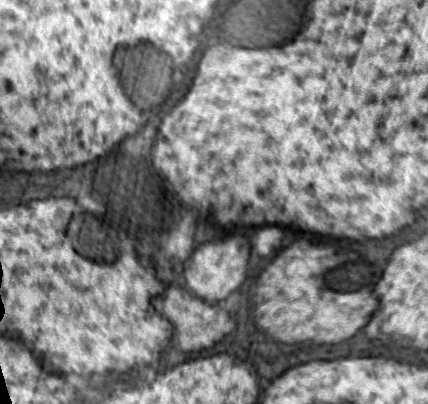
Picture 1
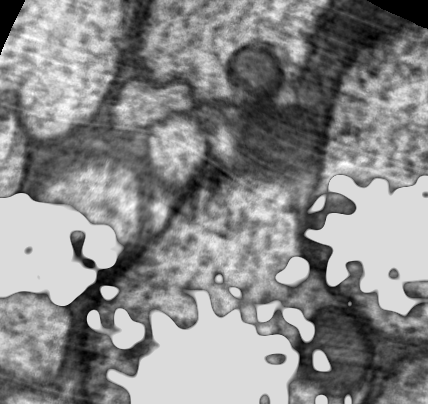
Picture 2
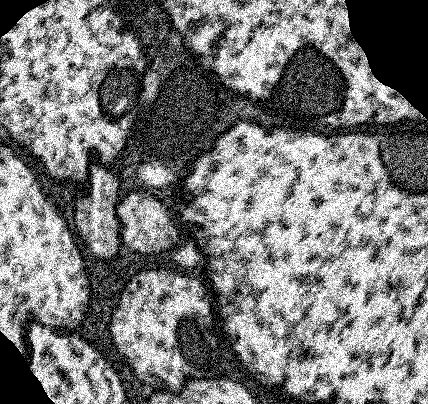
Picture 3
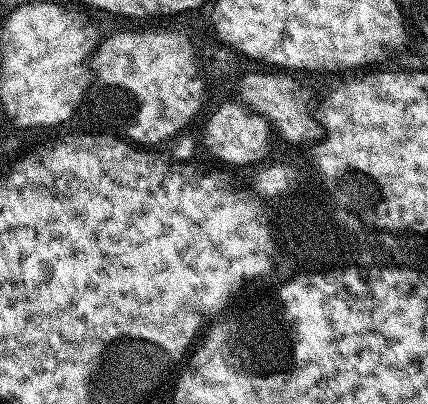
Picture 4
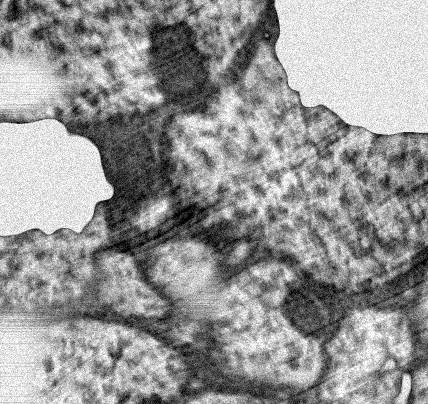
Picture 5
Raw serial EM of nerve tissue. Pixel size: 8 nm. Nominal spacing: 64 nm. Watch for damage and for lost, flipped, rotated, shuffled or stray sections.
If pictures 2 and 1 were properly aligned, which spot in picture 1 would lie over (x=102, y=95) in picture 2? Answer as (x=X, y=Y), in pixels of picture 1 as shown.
(x=201, y=362)

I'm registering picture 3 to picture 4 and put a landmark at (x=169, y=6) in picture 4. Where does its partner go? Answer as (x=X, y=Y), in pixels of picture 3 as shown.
(x=90, y=354)

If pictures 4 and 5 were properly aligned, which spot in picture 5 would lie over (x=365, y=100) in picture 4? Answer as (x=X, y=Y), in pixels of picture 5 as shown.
(x=53, y=283)

